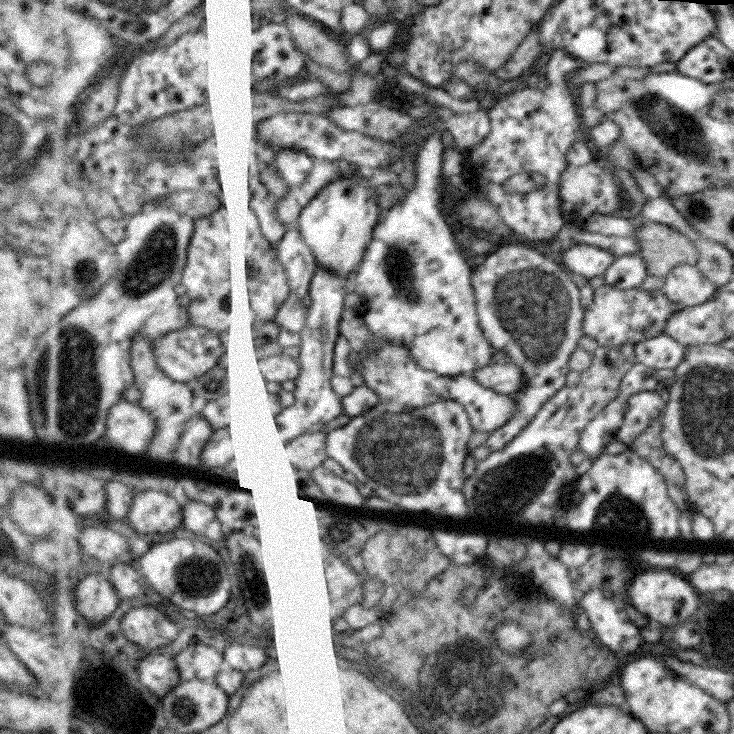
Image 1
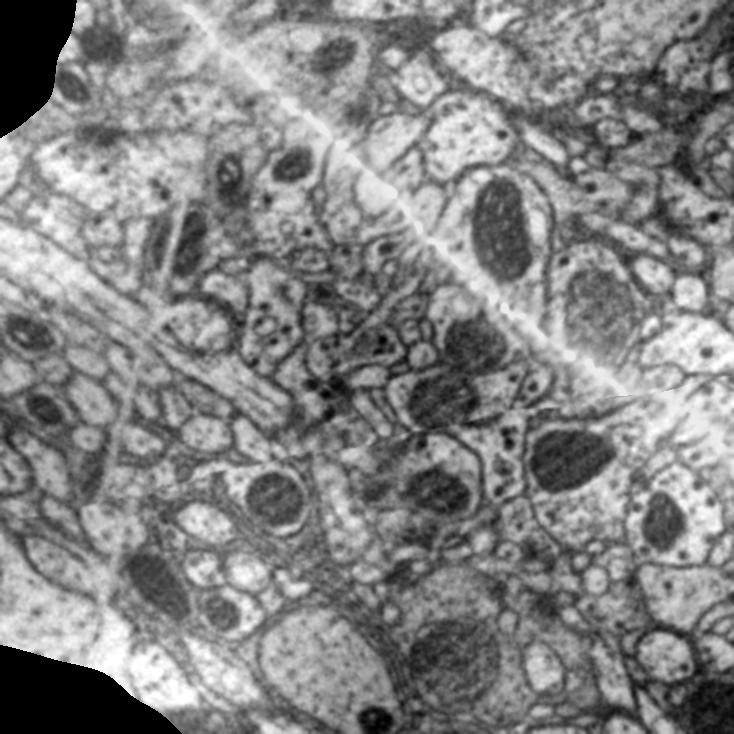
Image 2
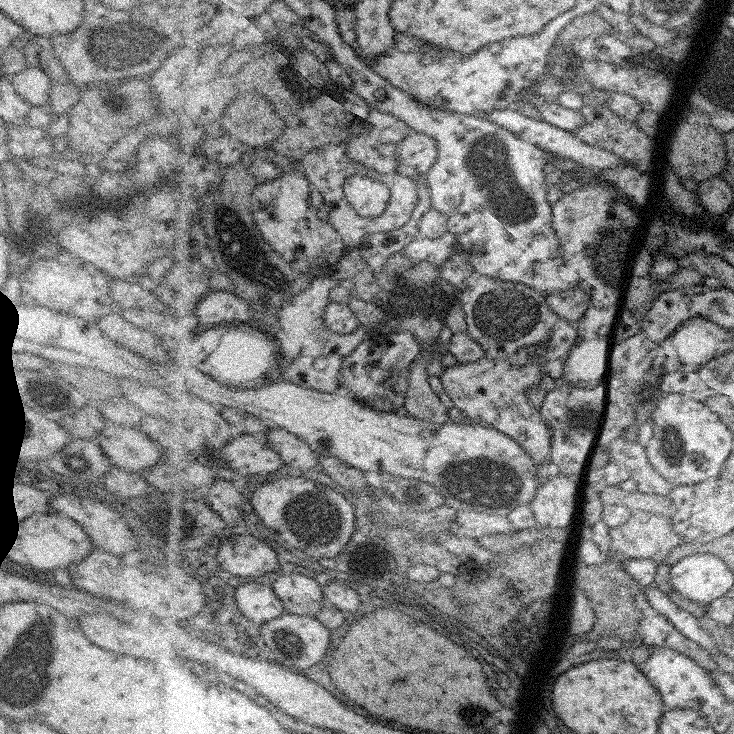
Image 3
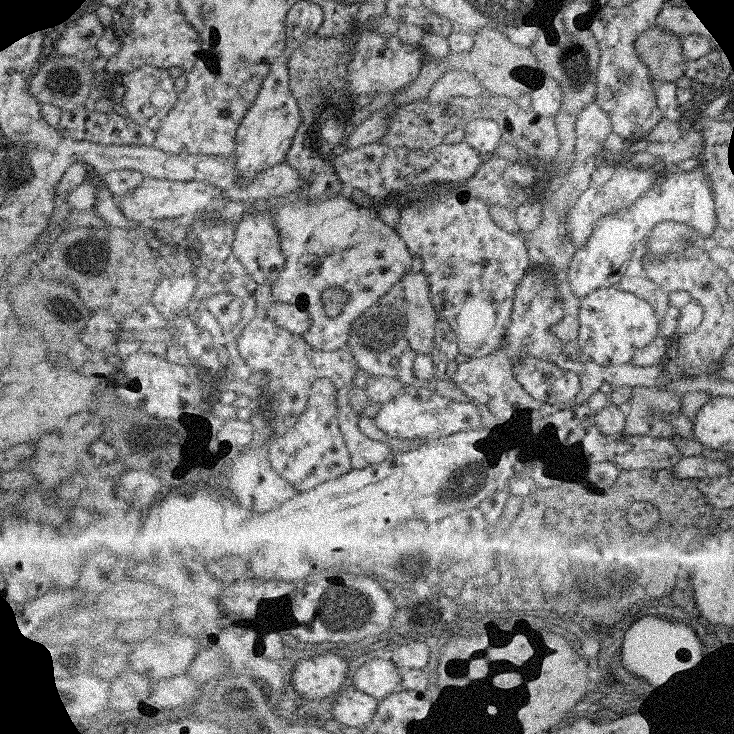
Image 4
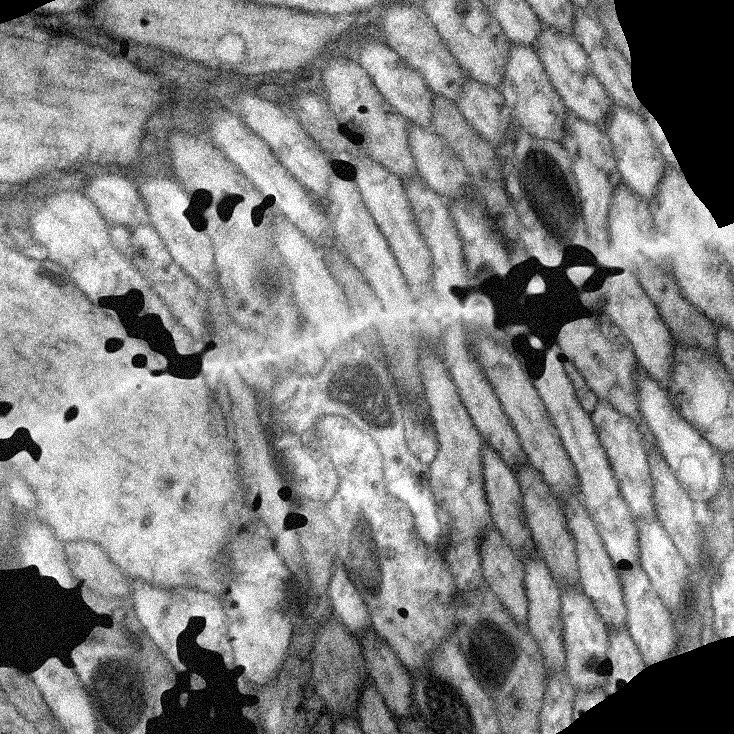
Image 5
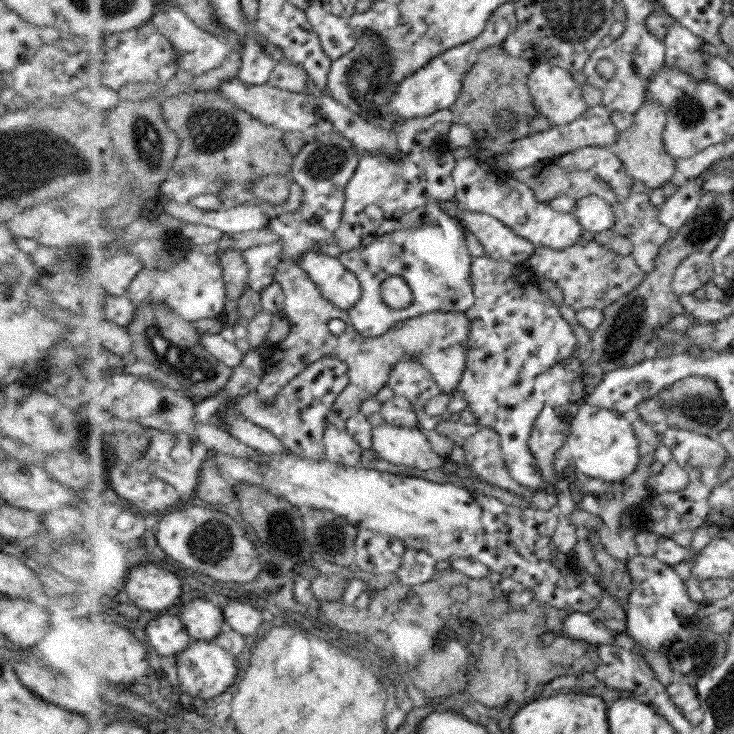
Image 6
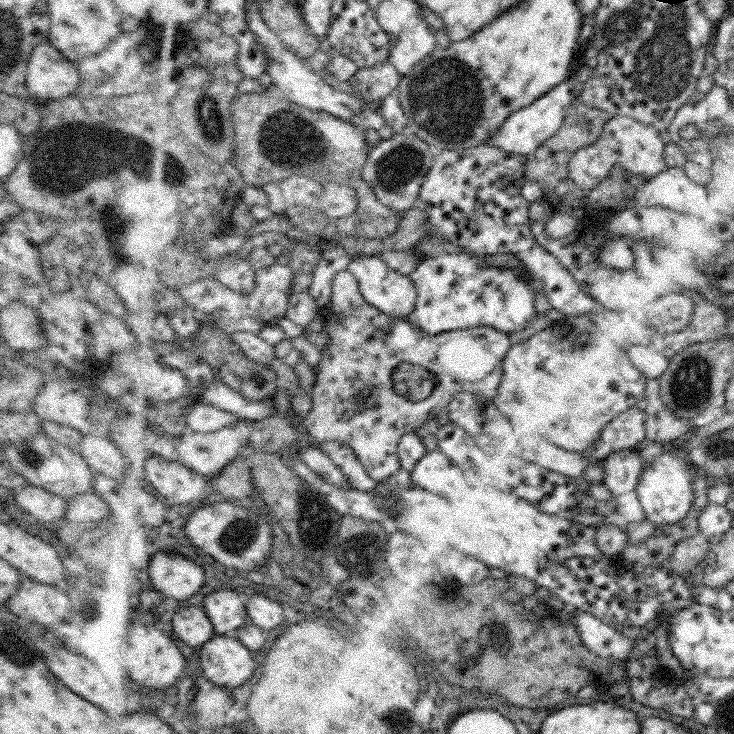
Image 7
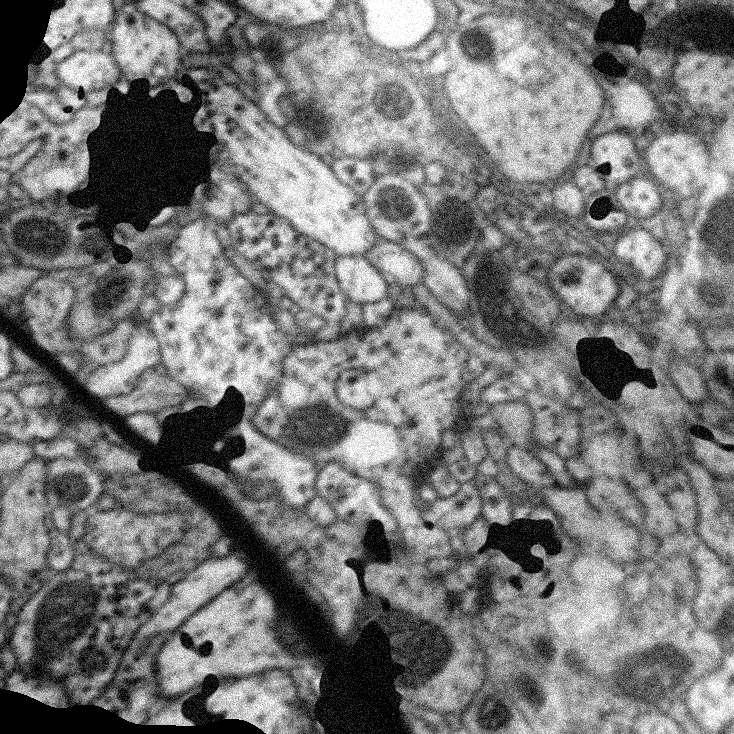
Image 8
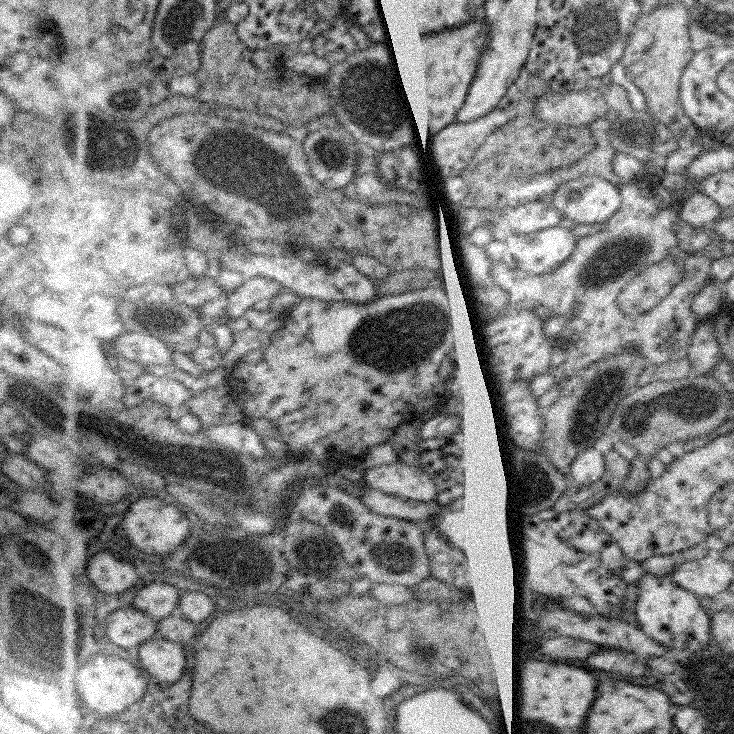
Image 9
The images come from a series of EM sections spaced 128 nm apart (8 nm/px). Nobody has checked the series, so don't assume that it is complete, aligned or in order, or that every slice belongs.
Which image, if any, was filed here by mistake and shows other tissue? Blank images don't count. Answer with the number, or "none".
5

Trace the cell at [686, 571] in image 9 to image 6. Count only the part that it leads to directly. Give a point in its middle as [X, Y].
[722, 558]

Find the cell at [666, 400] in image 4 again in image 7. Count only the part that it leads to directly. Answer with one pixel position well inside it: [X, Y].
[660, 548]

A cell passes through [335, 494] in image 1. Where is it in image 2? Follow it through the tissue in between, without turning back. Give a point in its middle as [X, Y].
[362, 399]

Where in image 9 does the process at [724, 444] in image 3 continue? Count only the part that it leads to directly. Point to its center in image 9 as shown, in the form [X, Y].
[590, 467]

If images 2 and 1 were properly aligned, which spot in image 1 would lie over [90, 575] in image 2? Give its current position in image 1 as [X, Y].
[45, 713]

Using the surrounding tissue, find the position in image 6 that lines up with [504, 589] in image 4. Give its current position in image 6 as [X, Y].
[361, 620]

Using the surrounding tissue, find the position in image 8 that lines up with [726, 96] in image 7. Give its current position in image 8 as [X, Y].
[12, 581]

